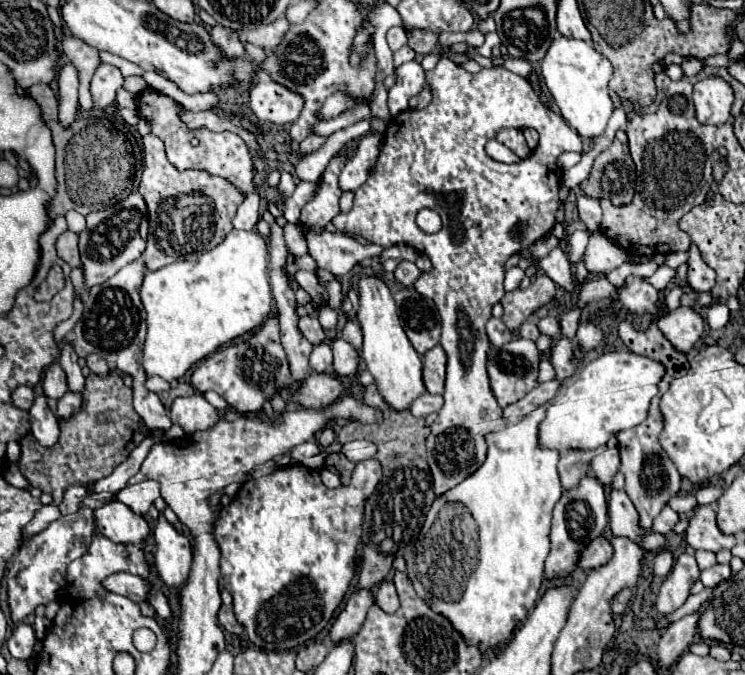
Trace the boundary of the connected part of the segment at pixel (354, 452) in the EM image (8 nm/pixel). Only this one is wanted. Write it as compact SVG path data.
M351 441L351 443L345 443L341 449L341 453L353 463L371 459L375 455L375 451L377 451L377 445L371 441Z

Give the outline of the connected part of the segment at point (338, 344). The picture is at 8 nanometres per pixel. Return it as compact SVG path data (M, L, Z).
M341 337L333 341L333 371L337 377L355 375L359 365L359 353Z

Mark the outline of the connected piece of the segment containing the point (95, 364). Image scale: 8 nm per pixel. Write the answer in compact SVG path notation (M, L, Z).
M89 355L89 357L87 357L87 365L89 365L89 369L91 369L93 373L97 373L97 375L107 375L107 373L109 373L107 361L105 361L103 357L99 357L99 355Z

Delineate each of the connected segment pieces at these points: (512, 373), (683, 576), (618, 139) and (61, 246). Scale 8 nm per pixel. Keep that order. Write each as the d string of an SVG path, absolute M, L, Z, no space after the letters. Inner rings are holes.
M513 339L503 347L491 347L487 355L487 373L497 403L501 407L507 407L519 401L525 393L529 393L537 385L537 367L539 367L539 351L533 341Z
M679 555L679 559L675 561L669 577L663 581L661 591L657 593L657 611L661 615L665 613L673 613L677 607L681 607L685 603L685 599L689 597L689 589L691 585L699 579L699 567L695 563L693 555Z
M617 131L613 143L595 157L593 169L583 181L583 191L595 199L609 199L615 207L633 201L635 165L629 155L625 131Z
M67 231L67 233L63 233L61 237L59 237L59 241L57 241L57 255L63 259L63 261L67 261L71 267L77 267L77 265L81 265L81 261L79 261L79 249L77 249L77 235L75 233L71 233L71 231Z

